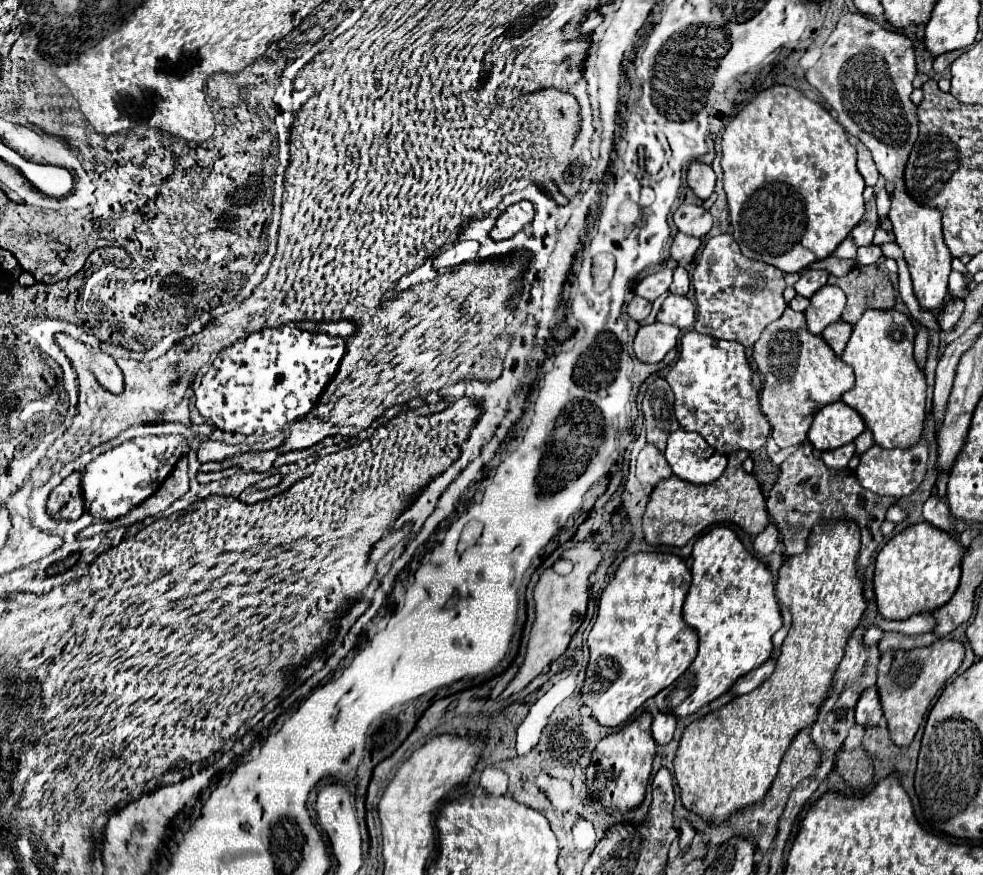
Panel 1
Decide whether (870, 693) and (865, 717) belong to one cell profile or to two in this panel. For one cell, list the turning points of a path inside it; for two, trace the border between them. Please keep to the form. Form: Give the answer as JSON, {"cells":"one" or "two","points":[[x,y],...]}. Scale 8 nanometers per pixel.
{"cells":"one","points":[[859,714]]}

